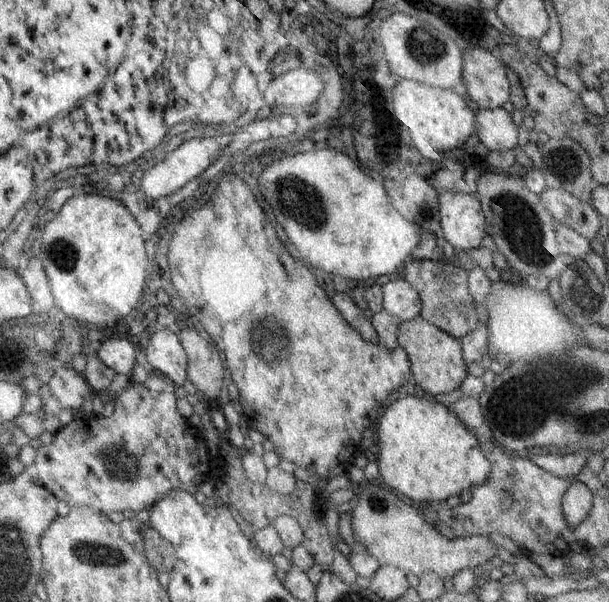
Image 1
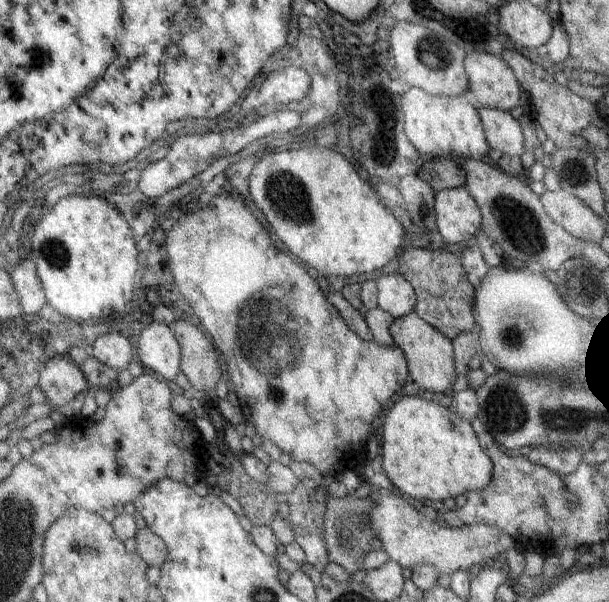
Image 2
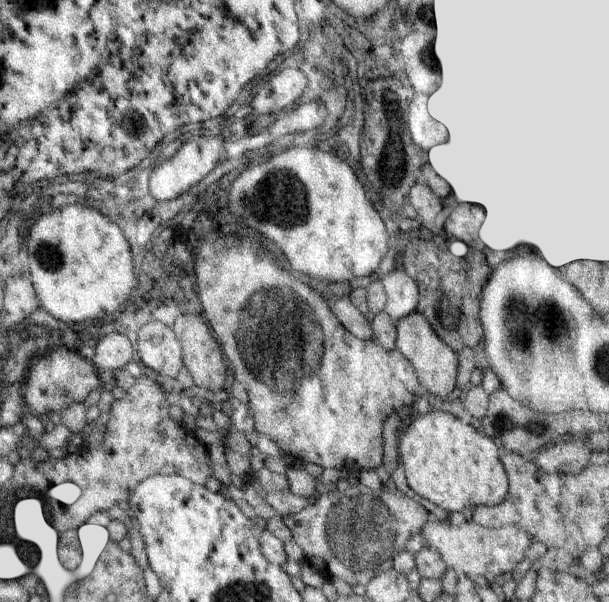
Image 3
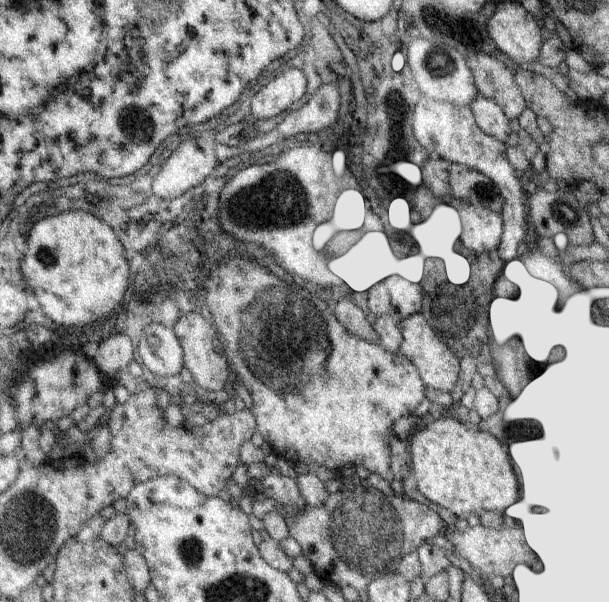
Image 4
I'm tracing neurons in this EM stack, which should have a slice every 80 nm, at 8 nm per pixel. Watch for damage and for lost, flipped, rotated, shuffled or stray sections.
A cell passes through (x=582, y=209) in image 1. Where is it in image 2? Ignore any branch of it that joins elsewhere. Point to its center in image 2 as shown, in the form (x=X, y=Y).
(x=565, y=210)

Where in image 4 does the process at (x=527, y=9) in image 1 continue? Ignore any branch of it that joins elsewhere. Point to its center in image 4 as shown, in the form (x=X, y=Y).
(x=511, y=29)

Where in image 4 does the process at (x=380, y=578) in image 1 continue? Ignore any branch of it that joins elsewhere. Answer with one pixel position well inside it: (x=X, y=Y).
(x=389, y=592)

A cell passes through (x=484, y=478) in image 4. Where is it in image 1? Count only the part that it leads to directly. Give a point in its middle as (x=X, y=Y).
(x=426, y=454)

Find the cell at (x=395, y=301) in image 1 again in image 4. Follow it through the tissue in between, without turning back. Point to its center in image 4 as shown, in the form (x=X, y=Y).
(x=405, y=293)

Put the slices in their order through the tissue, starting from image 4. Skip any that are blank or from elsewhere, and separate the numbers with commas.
4, 3, 2, 1

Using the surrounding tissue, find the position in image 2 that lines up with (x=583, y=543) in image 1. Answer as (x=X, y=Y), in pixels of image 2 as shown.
(x=576, y=538)

